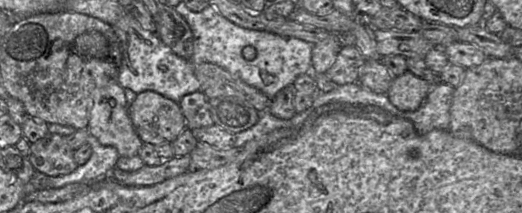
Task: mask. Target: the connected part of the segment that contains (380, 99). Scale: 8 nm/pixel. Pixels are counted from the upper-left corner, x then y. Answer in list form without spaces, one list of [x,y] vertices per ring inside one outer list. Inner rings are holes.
[[[358,83],[336,86],[328,93],[316,93],[312,106],[318,107],[334,101],[376,106],[396,117],[409,120],[409,118],[399,115],[400,110],[390,102],[387,94],[371,92]]]

